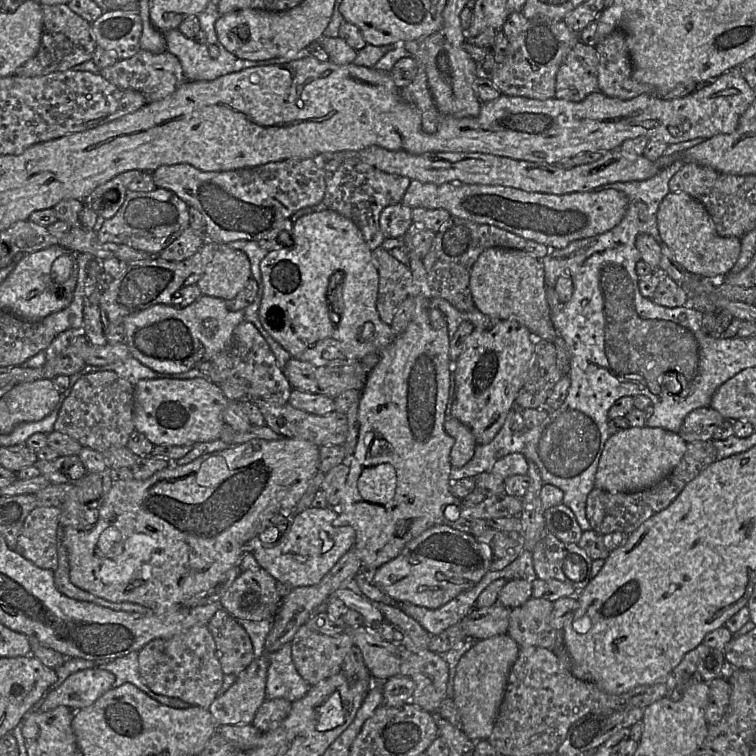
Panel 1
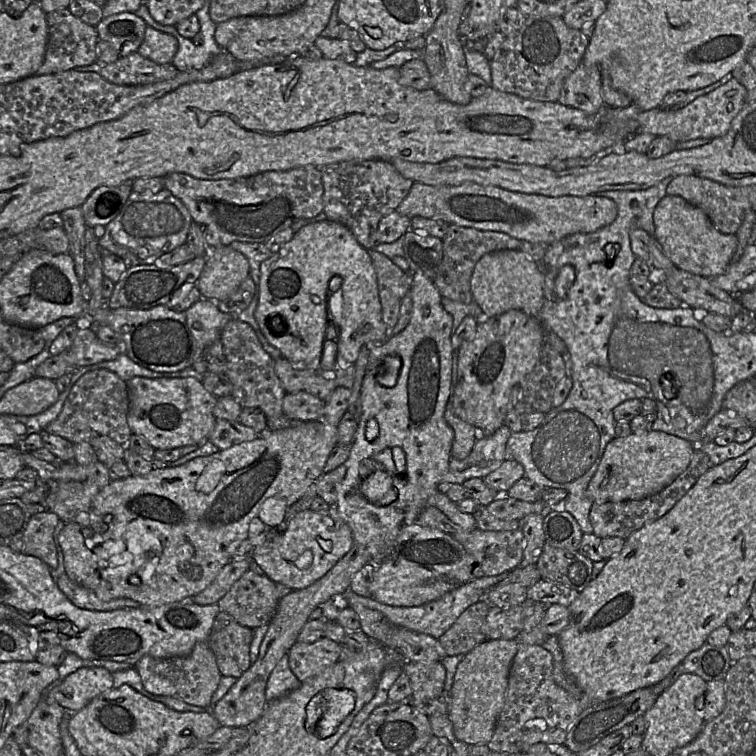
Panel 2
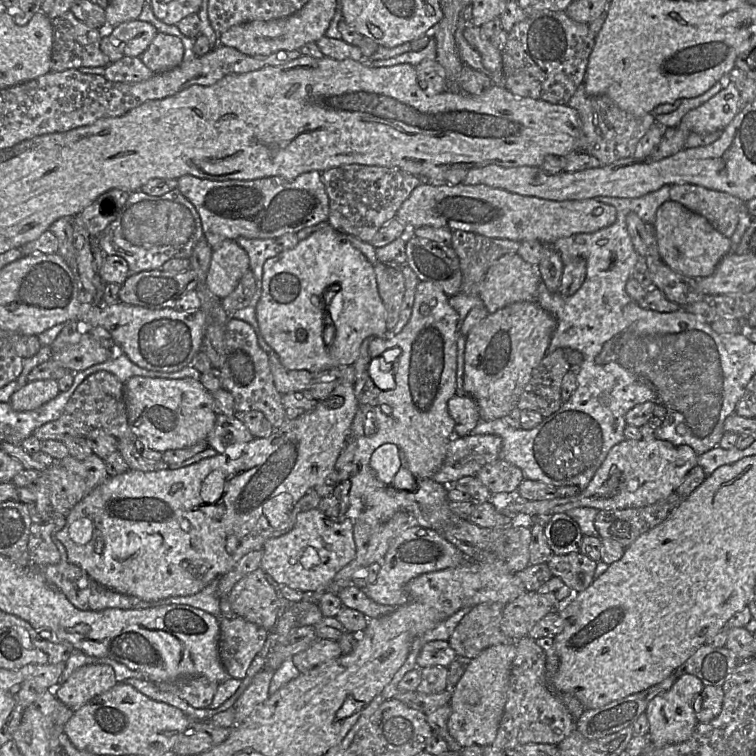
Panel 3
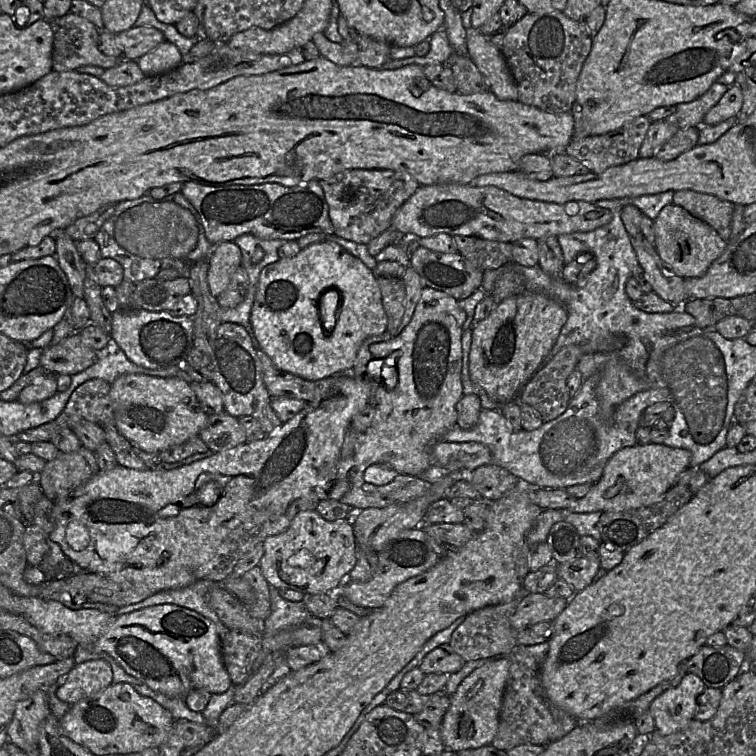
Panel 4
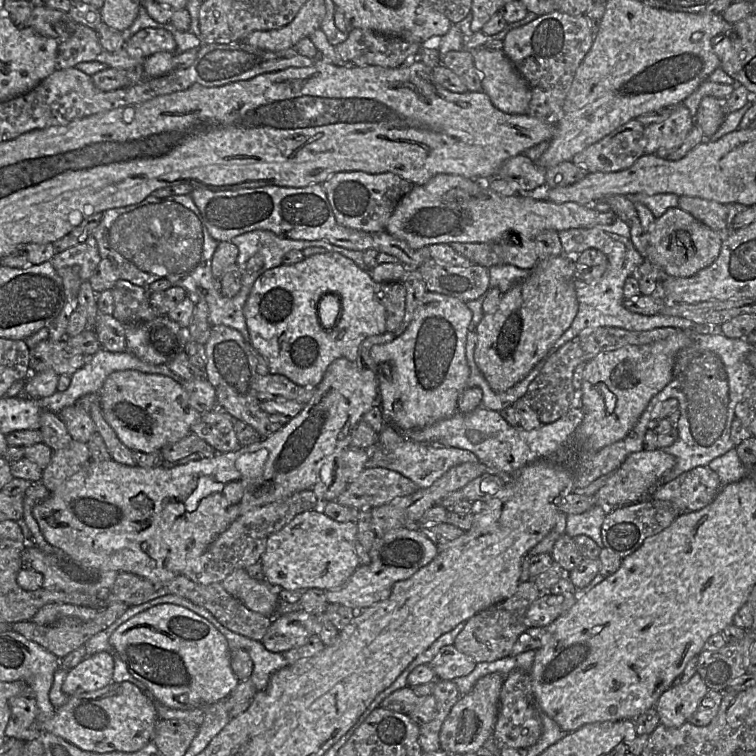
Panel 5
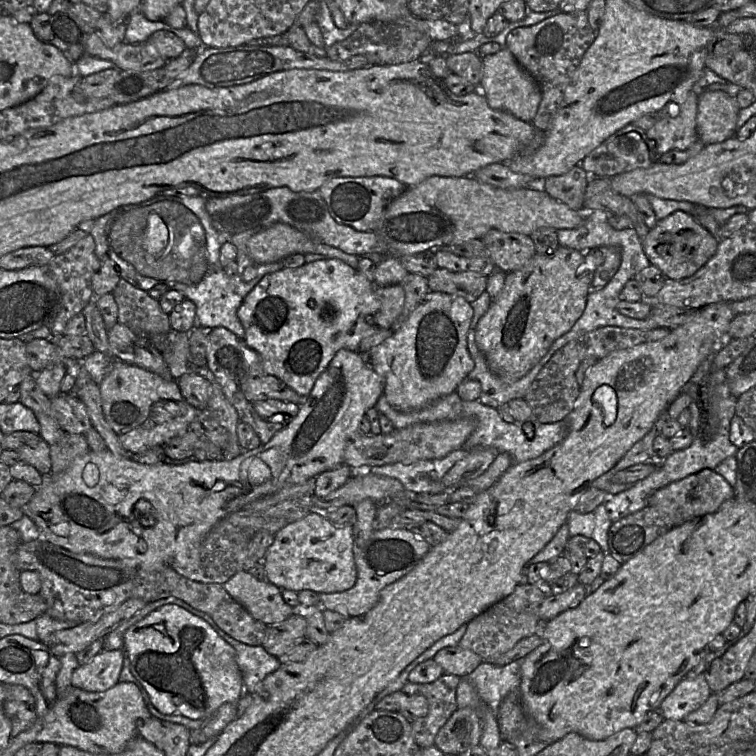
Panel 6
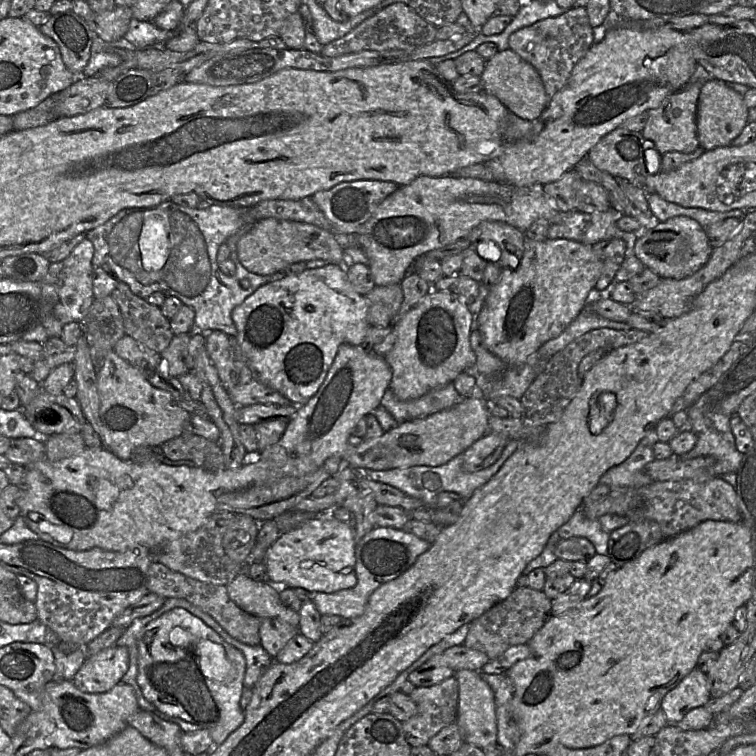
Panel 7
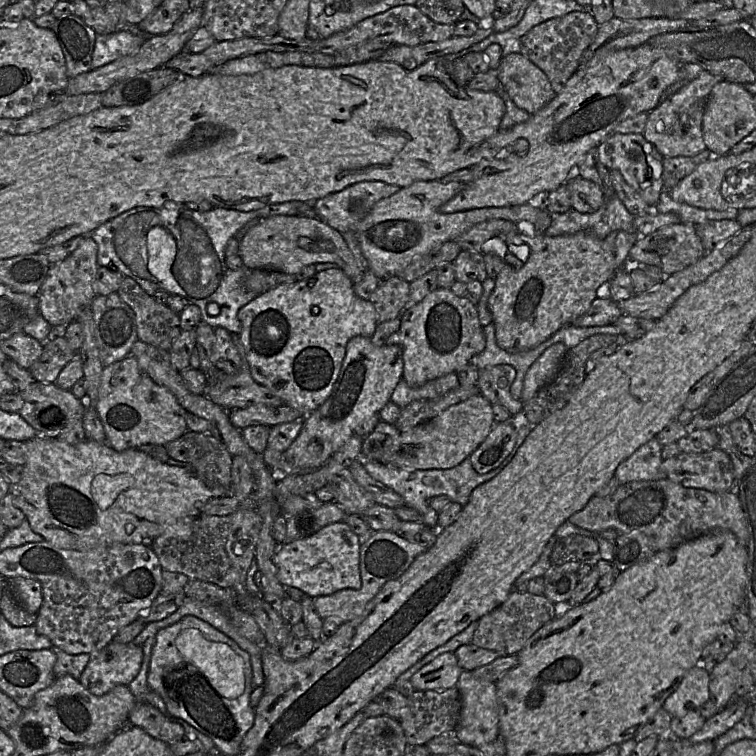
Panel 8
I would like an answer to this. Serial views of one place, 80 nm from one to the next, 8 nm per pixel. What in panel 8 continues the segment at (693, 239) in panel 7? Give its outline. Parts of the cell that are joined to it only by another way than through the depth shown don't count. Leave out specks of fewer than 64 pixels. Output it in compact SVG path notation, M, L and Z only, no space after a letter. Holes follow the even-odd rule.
M680 222L663 226L651 234L640 236L629 251L628 264L653 265L659 267L665 275L672 275L696 263L705 254L706 251L696 233L695 225Z

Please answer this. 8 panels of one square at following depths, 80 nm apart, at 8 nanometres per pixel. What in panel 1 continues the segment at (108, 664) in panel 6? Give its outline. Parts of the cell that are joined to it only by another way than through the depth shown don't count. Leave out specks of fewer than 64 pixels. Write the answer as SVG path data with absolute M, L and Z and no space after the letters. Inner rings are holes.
M84 669L71 674L43 701L39 711L47 712L59 706L70 708L74 713L92 705L112 689L115 676L102 669Z

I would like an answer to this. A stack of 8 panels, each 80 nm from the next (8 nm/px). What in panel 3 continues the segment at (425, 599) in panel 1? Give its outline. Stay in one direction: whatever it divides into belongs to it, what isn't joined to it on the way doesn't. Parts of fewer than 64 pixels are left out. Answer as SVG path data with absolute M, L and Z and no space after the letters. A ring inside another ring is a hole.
M414 525L396 536L381 560L380 570L374 583L363 588L363 592L381 605L398 607L408 602L405 586L413 578L446 568L457 567L469 561L465 555L439 532Z

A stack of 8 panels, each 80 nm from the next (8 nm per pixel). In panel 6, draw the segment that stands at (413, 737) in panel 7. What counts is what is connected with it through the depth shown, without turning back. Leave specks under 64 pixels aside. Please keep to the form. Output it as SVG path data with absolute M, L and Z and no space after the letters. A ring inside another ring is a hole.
M444 674L432 683L421 685L420 694L426 697L429 704L429 711L425 717L412 722L414 739L420 748L434 746L439 730L458 709L456 693L460 679L461 677L457 675Z

